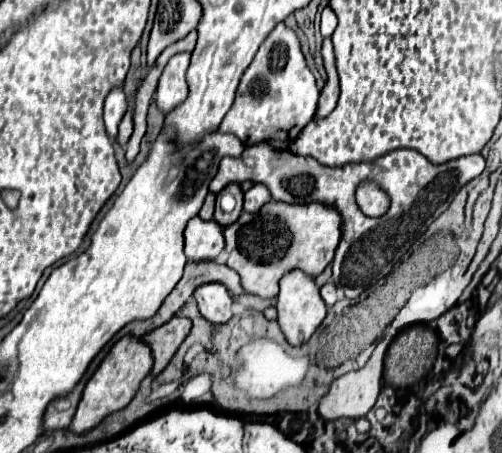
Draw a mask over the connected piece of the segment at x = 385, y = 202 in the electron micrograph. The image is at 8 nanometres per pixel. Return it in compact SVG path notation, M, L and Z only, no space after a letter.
M363 182L358 186L356 200L367 216L381 216L390 204L389 196L372 182Z

